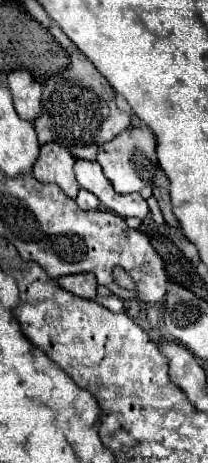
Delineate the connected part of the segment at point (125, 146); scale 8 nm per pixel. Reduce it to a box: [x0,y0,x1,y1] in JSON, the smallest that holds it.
[97,127,169,193]

